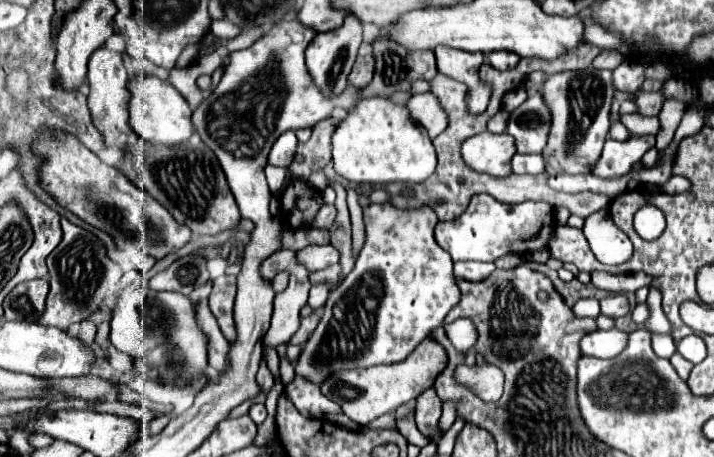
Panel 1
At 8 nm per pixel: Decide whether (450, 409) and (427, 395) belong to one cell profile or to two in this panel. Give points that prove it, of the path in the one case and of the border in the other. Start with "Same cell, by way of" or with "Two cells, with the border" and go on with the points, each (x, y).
Two cells, with the border (443, 403), (442, 415), (439, 421), (440, 430), (442, 430), (443, 433)

